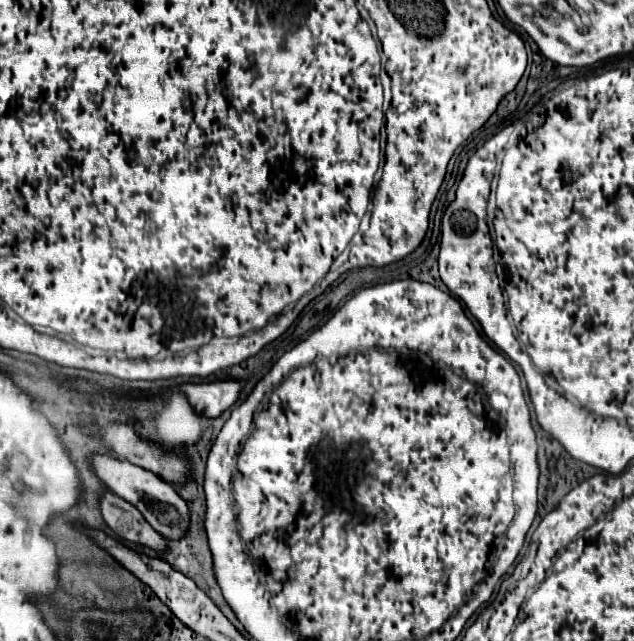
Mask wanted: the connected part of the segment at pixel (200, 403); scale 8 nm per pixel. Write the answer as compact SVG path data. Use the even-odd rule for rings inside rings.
M233 380L181 386L181 392L187 394L197 414L207 418L217 418L223 410L235 404L235 400L239 398L239 390L241 390L241 384Z

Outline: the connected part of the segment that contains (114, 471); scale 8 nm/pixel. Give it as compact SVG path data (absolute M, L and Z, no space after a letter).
M95 456L93 466L99 474L99 478L123 500L131 502L139 508L143 518L165 538L181 538L183 530L187 530L187 504L175 496L175 490L167 486L157 474L151 474L149 470L143 470L141 466L135 466L125 460L117 460L111 456Z

